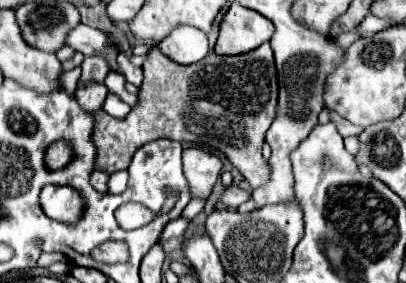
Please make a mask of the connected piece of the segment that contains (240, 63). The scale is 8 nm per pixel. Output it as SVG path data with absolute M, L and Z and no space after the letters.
M264 42L260 48L248 54L238 54L238 56L218 56L210 52L204 60L190 66L168 60L168 56L164 56L160 48L154 44L152 50L146 54L142 68L144 68L144 82L140 90L140 104L132 108L126 118L122 120L112 118L104 110L94 112L96 130L92 134L92 142L96 144L96 170L108 172L108 174L126 170L132 162L134 152L140 146L158 138L170 138L182 144L184 142L204 144L204 146L222 150L230 158L230 162L242 172L242 176L250 182L252 188L260 188L268 182L270 164L262 158L262 144L264 144L266 130L274 122L276 104L278 104L278 80L276 80L274 58L272 58L272 50L268 42Z

